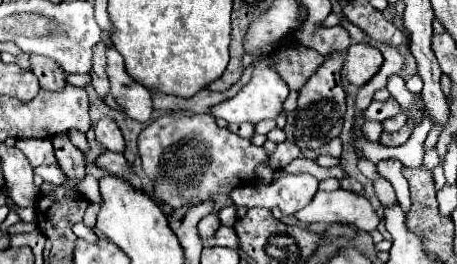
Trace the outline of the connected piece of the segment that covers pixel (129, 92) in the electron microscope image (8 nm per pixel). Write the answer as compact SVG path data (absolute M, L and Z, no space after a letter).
M107 50L107 76L111 82L111 96L125 110L125 114L137 122L149 122L153 104L145 86L133 82L123 66L123 56L115 50Z

